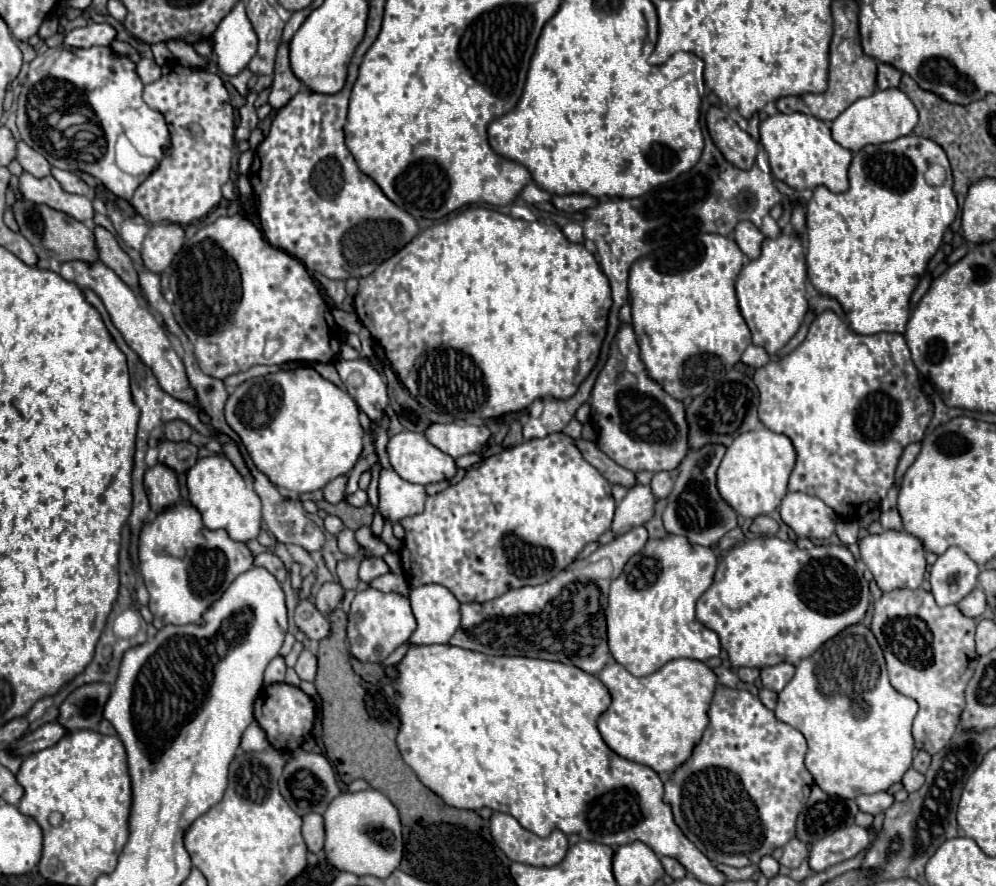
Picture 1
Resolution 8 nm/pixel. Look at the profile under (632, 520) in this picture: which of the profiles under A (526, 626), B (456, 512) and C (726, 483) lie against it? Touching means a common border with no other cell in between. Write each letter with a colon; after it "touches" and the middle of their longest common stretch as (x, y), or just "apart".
A: touches (629, 530)
B: touches (613, 516)
C: apart

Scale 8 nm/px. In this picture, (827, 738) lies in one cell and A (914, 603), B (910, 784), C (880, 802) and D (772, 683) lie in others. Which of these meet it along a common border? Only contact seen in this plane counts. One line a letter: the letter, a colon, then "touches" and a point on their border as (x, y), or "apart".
A: touches (895, 688)
B: touches (904, 774)
C: touches (870, 793)
D: touches (789, 680)

